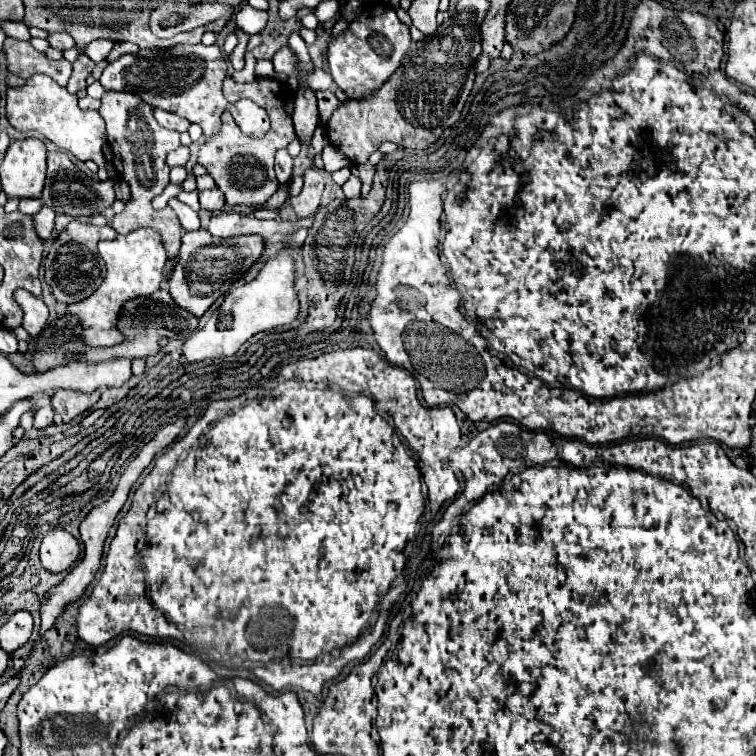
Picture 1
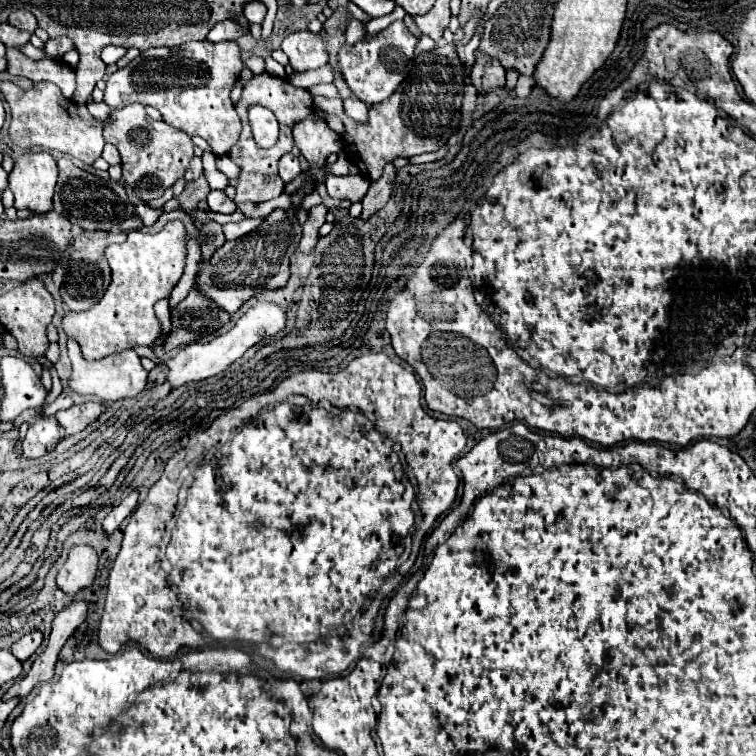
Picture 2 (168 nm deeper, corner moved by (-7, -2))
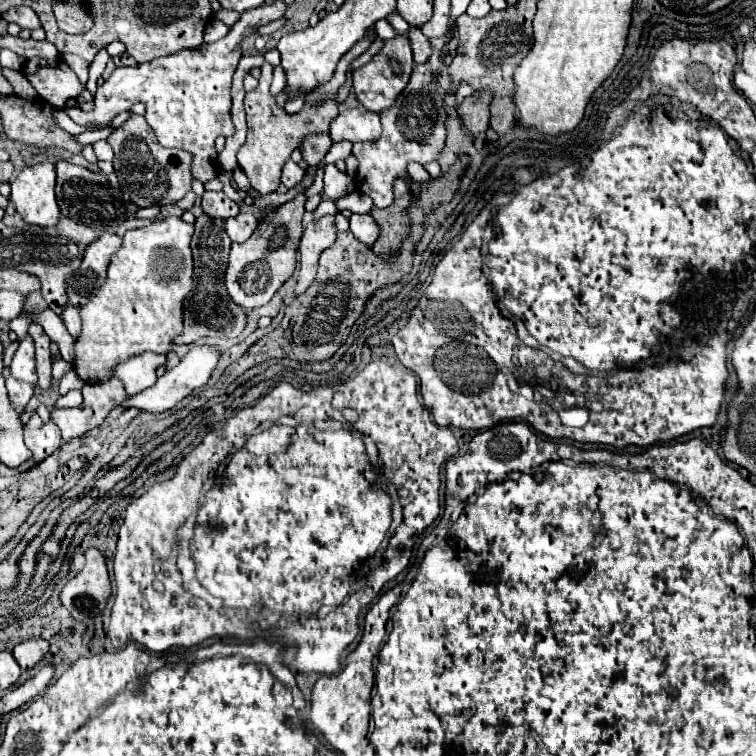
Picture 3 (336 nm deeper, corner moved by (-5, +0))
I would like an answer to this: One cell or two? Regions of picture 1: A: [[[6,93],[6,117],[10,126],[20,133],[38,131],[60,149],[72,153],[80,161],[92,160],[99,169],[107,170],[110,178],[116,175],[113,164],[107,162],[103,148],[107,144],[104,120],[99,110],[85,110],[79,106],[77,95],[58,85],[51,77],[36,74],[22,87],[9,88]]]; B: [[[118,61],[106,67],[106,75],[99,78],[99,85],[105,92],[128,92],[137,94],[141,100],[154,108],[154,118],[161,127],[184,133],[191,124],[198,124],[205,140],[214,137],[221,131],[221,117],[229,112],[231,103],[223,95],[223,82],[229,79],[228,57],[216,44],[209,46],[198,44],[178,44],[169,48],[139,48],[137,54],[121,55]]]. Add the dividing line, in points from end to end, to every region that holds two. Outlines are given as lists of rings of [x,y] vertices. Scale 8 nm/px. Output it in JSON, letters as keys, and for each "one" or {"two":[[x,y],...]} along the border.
{"A":"one","B":{"two":[[154,108],[159,107],[173,112],[191,123]]}}

